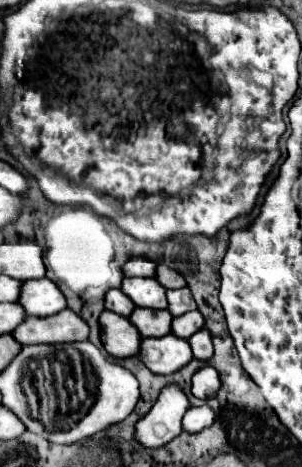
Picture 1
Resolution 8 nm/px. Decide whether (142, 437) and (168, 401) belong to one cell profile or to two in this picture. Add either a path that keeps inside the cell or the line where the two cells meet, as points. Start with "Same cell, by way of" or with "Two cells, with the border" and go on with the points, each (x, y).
Same cell, by way of (155, 419)

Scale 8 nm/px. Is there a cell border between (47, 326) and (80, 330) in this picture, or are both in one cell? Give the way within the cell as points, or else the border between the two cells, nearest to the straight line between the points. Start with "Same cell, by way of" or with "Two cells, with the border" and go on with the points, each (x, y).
Same cell, by way of (63, 331)

